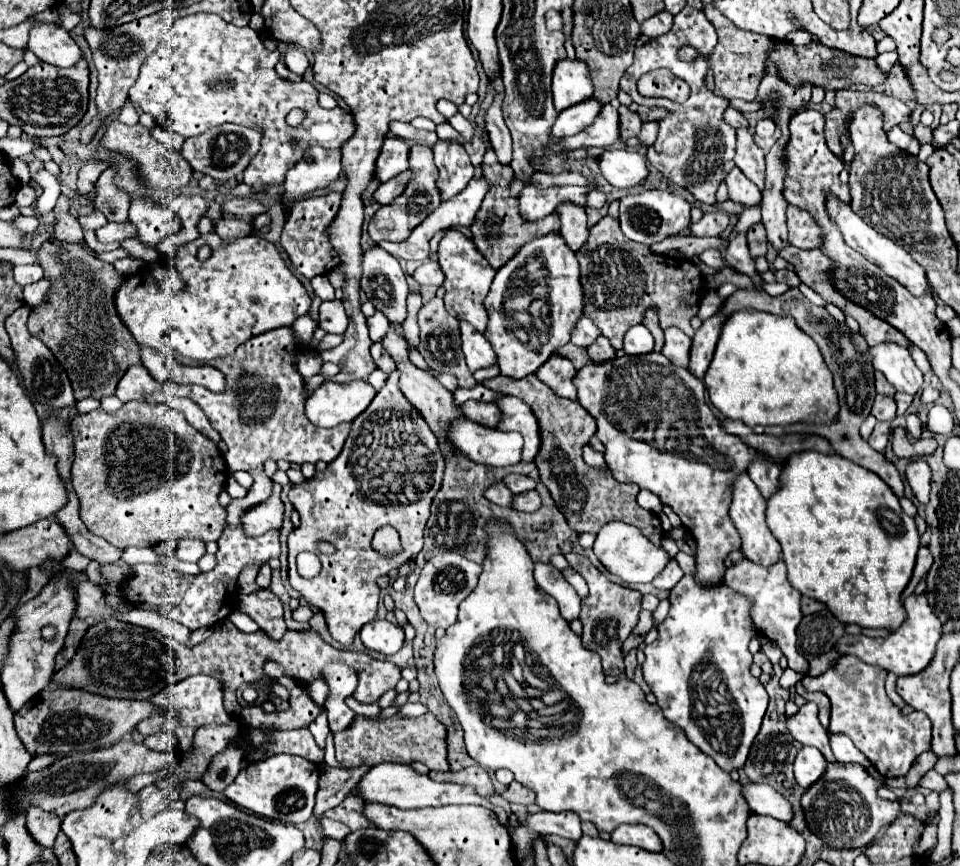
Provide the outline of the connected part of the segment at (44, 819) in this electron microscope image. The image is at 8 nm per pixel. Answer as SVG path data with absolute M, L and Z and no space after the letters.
M31 806L27 810L27 828L31 830L31 836L41 844L41 846L53 846L59 830L61 830L61 816L45 812L41 808Z

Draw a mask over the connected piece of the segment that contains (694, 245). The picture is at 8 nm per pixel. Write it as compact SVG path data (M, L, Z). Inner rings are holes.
M669 236L659 244L653 244L651 250L657 254L669 254L671 250L679 250L685 258L693 258L701 254L707 248L719 248L727 246L727 240L723 238L697 238L697 236Z

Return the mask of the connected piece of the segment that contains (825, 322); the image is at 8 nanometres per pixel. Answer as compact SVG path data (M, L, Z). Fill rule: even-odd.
M793 288L781 296L769 296L769 294L757 292L757 290L737 290L733 296L727 298L721 312L733 314L733 312L751 310L751 308L761 310L761 312L769 312L769 314L777 314L777 316L791 316L795 320L795 324L807 336L811 336L817 342L817 346L825 358L825 364L829 366L829 370L835 378L835 388L839 392L839 406L841 406L839 418L831 426L803 426L803 424L785 426L785 428L783 426L767 426L765 434L783 436L789 432L791 434L805 434L805 430L811 430L811 434L825 438L839 456L875 472L897 496L903 496L903 482L899 478L897 468L889 460L885 460L883 454L871 450L871 446L867 446L867 442L859 436L859 426L871 414L871 406L873 406L873 400L877 396L877 392L875 392L875 368L873 368L873 358L869 354L869 344L867 344L865 336L857 334L859 336L857 338L849 328L841 326L825 308L819 308L819 306L811 304L805 296L801 296L801 292L797 288Z

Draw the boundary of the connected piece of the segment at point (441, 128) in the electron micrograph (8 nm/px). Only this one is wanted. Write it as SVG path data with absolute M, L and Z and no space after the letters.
M449 122L439 124L435 132L437 132L439 140L449 140L449 142L459 142L459 144L465 144L465 138L461 138L461 136L457 134L457 130L453 130L453 128L449 126Z

